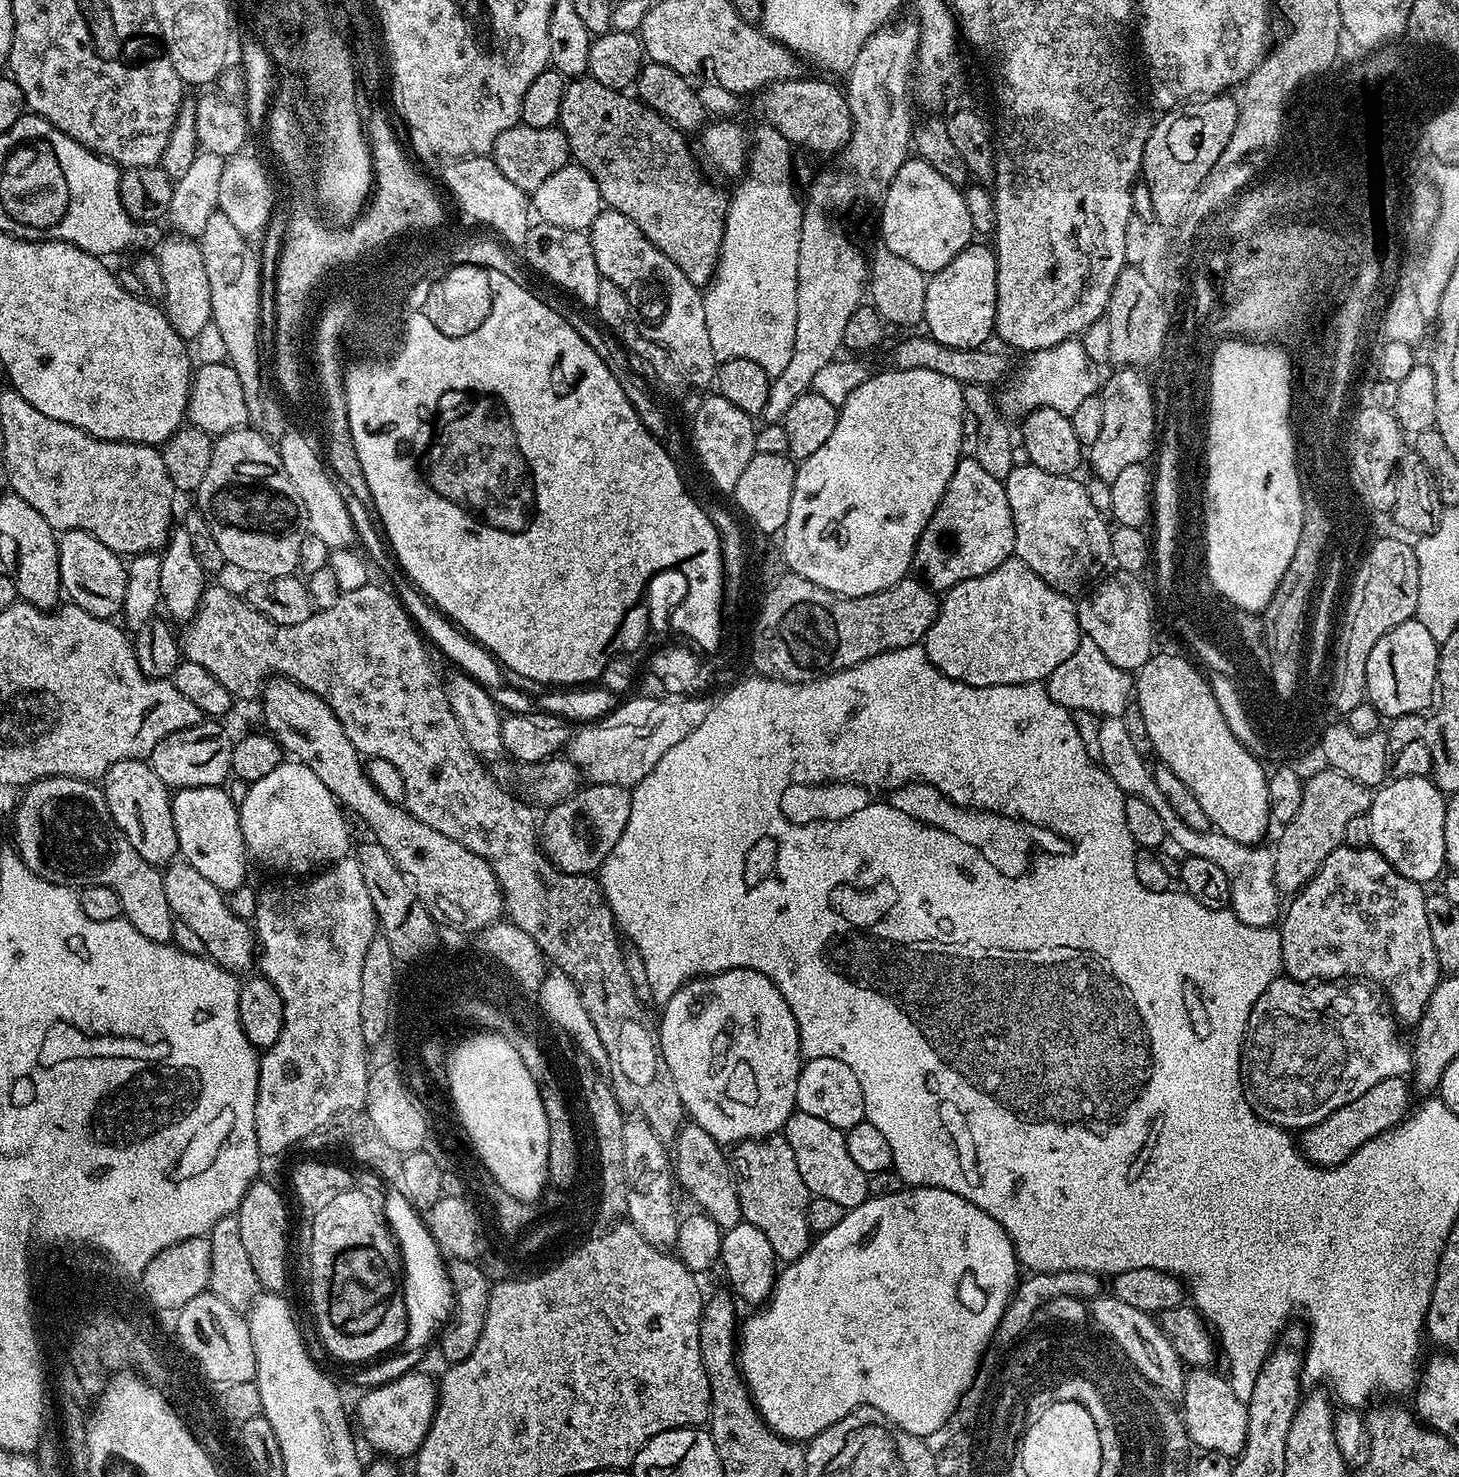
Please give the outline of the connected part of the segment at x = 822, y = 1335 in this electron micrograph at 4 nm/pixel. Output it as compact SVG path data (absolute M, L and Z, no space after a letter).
M919 1186L905 1187L898 1194L874 1196L864 1201L857 1208L845 1211L842 1222L831 1230L819 1233L809 1244L802 1258L791 1261L788 1268L779 1273L772 1294L766 1303L748 1321L743 1321L738 1332L738 1363L744 1382L748 1386L748 1394L760 1414L760 1419L785 1440L807 1442L822 1430L834 1426L846 1414L856 1408L869 1407L886 1414L890 1422L894 1422L902 1430L921 1438L929 1438L939 1429L945 1427L945 1416L956 1397L969 1382L972 1358L979 1355L984 1348L984 1339L996 1325L996 1318L1004 1313L1004 1307L1017 1291L1016 1268L1018 1261L1012 1239L1006 1230L986 1210L974 1206L966 1197L954 1194L941 1188L922 1188Z

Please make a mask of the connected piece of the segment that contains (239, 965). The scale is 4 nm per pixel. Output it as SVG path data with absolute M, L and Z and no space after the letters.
M173 862L163 869L166 902L170 902L173 917L179 923L191 926L202 938L202 946L209 960L233 974L247 973L258 956L258 945L253 925L238 918L230 910L225 893L219 892L194 866Z

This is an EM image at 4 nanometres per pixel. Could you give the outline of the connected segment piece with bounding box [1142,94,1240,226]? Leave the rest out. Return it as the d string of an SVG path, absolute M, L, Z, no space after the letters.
M1217 94L1207 98L1197 98L1191 102L1185 102L1175 110L1168 110L1164 116L1148 133L1148 141L1144 144L1144 157L1142 158L1142 180L1147 184L1150 192L1150 199L1153 203L1155 223L1160 226L1176 223L1183 211L1187 200L1194 198L1197 191L1202 186L1206 174L1218 162L1218 154L1230 142L1230 134L1234 134L1234 126L1238 122L1239 103L1235 99L1231 100L1231 95Z

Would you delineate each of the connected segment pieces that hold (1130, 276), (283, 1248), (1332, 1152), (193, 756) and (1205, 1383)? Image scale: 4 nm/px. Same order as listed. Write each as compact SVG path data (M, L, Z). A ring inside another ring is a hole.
M1125 265L1119 272L1106 313L1106 326L1110 330L1111 365L1118 368L1147 368L1153 360L1159 361L1163 357L1172 320L1170 324L1168 308L1160 293L1161 289L1147 278L1141 267Z
M257 1178L246 1190L234 1214L242 1226L242 1243L254 1265L254 1274L258 1274L261 1289L283 1293L288 1284L288 1208L283 1194L264 1178Z
M1387 1076L1354 1102L1340 1107L1322 1122L1303 1129L1298 1136L1298 1147L1312 1164L1325 1168L1340 1165L1366 1142L1404 1122L1412 1108L1410 1094L1412 1088L1405 1077Z
M201 722L162 738L150 757L154 774L172 790L221 787L232 776L230 754L234 740L220 724L223 723Z
M1211 1367L1192 1368L1185 1375L1182 1401L1182 1417L1185 1422L1185 1430L1191 1443L1204 1452L1217 1452L1229 1458L1240 1455L1246 1442L1246 1418L1248 1406L1245 1401L1234 1394L1234 1390L1228 1384L1223 1375L1211 1372Z

